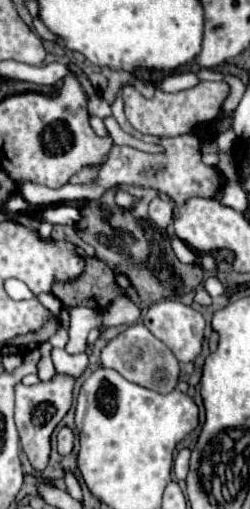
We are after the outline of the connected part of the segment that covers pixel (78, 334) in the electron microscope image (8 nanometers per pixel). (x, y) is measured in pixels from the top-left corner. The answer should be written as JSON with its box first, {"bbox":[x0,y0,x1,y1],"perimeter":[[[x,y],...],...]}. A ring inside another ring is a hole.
{"bbox":[65,306,103,354],"perimeter":[[[73,306],[73,308],[67,308],[67,312],[69,312],[69,318],[73,318],[73,322],[69,328],[69,342],[67,342],[65,350],[71,354],[77,354],[77,352],[85,350],[87,334],[93,328],[99,328],[103,320],[101,320],[99,312],[85,308],[85,306]]]}

